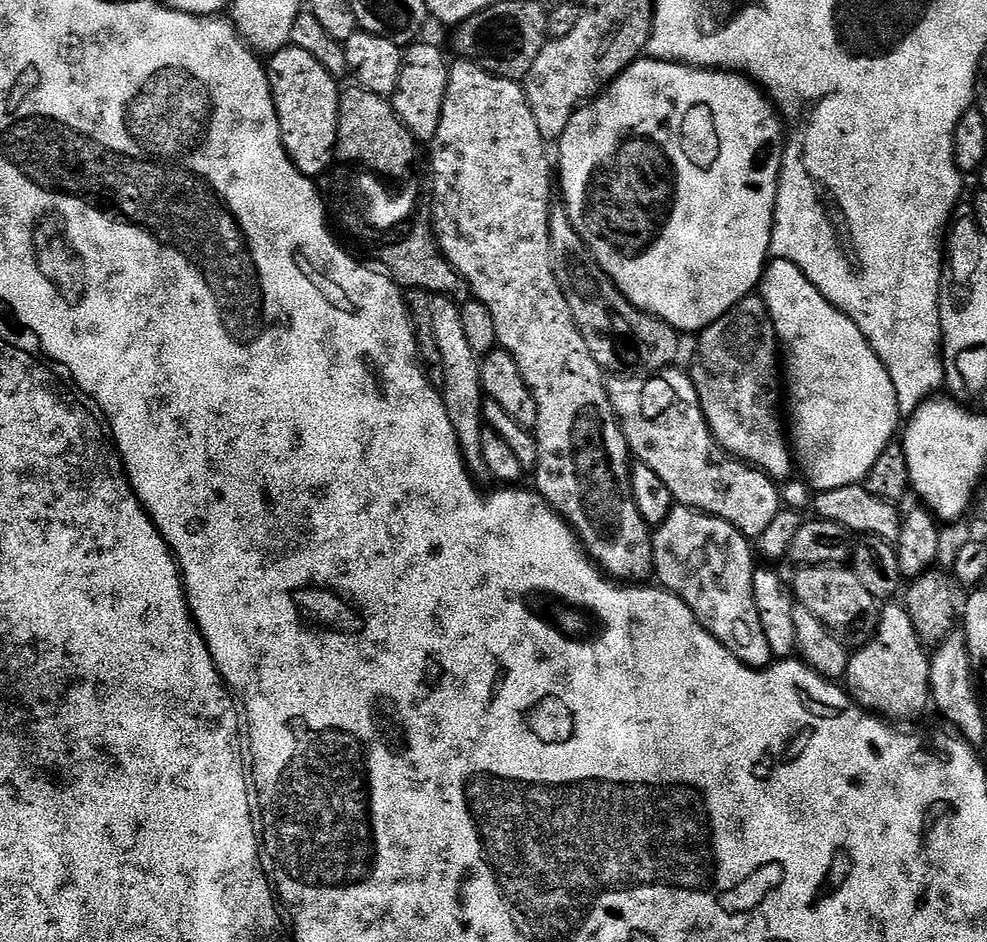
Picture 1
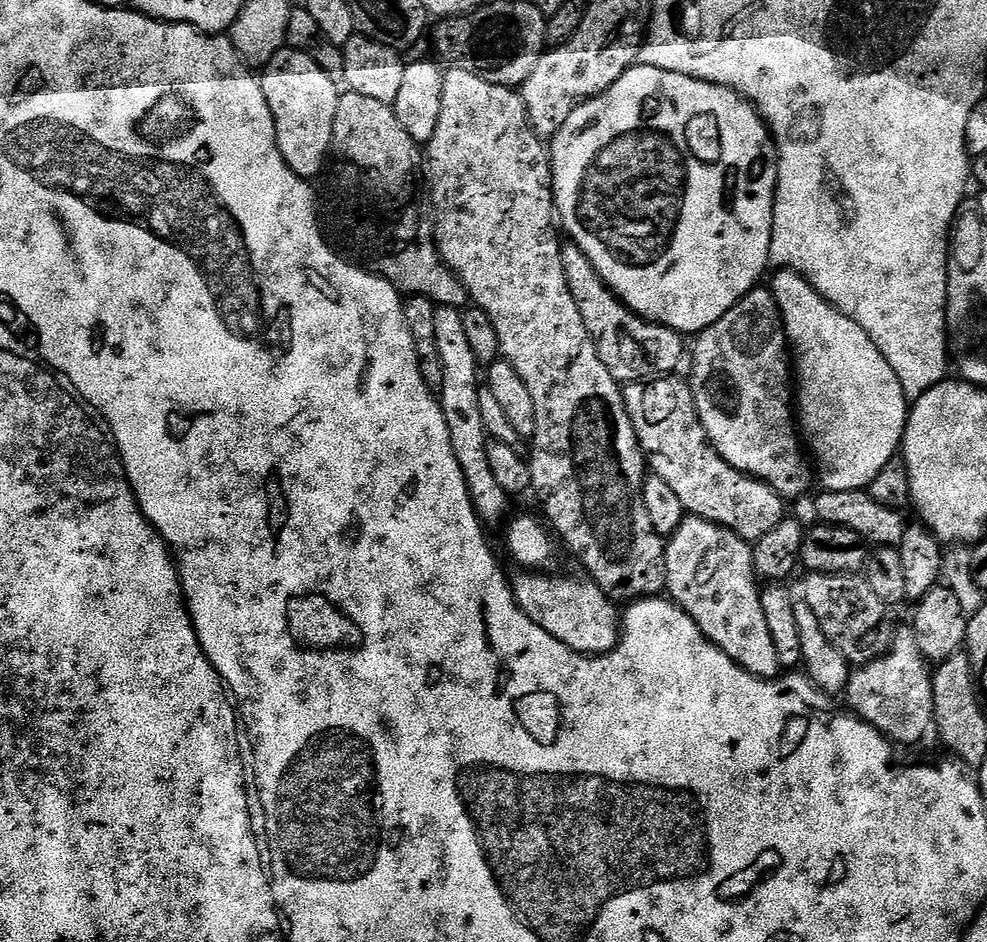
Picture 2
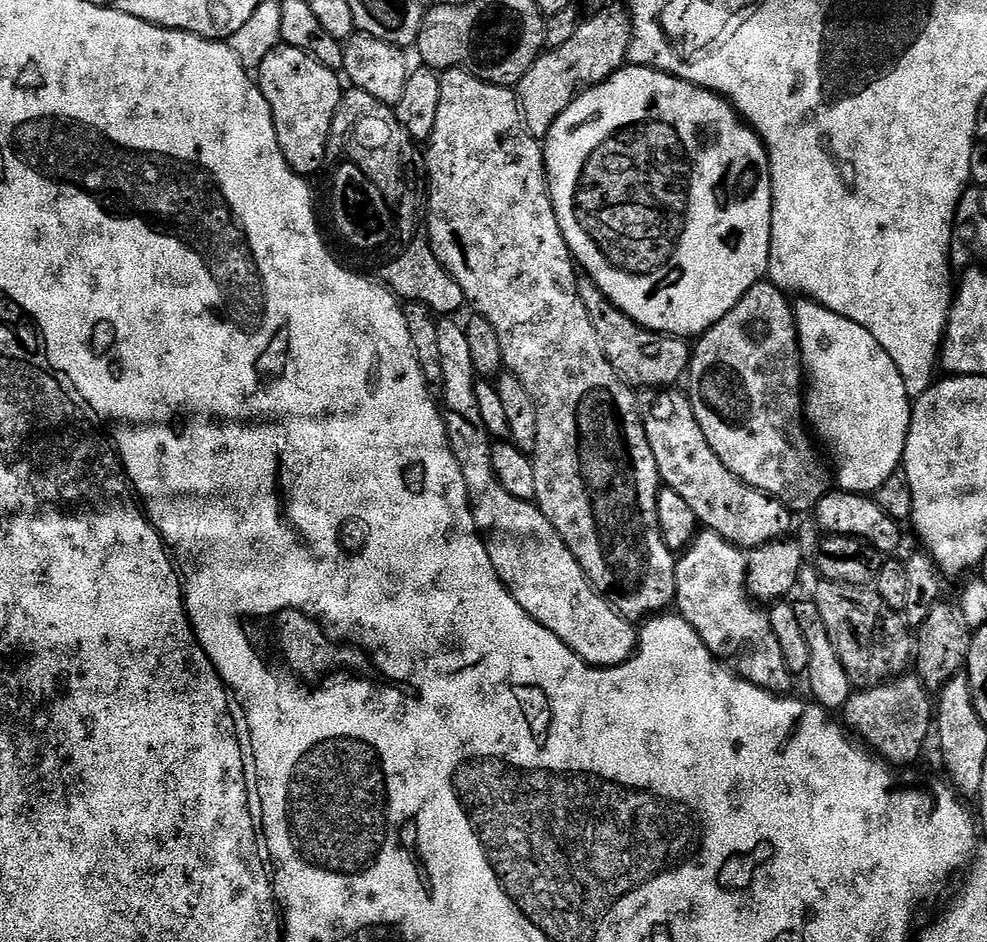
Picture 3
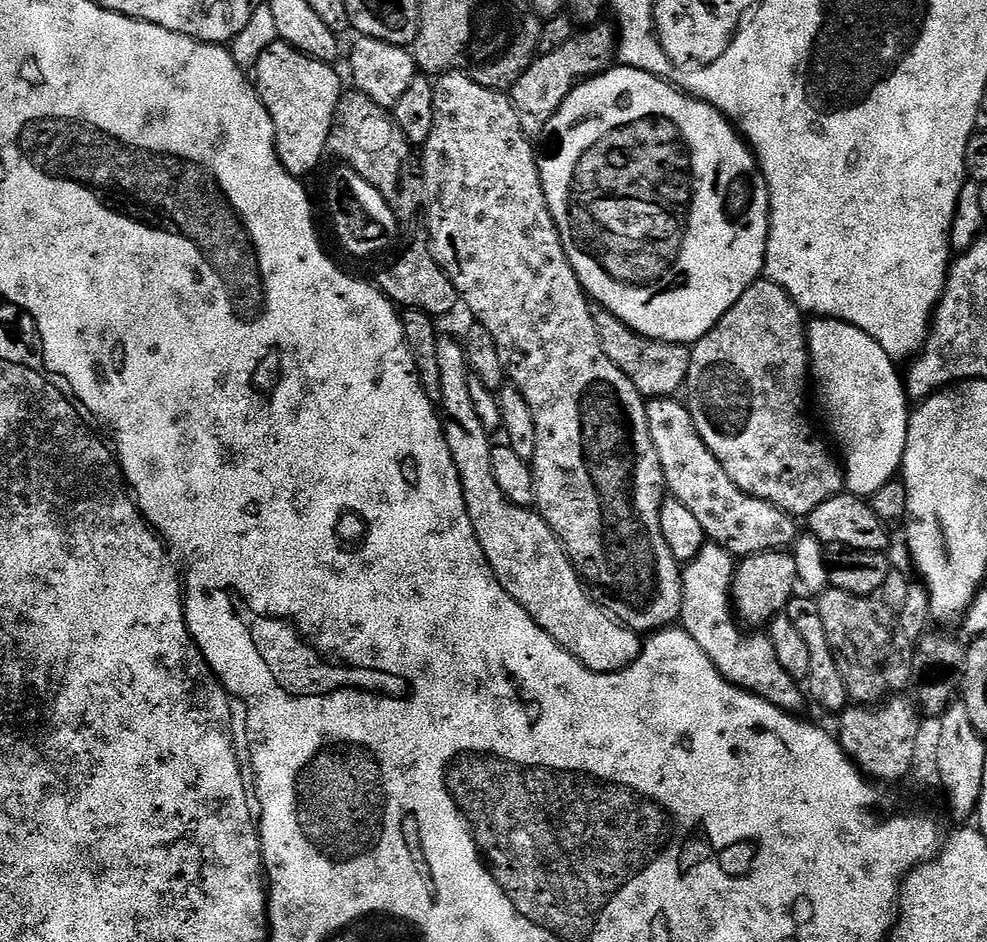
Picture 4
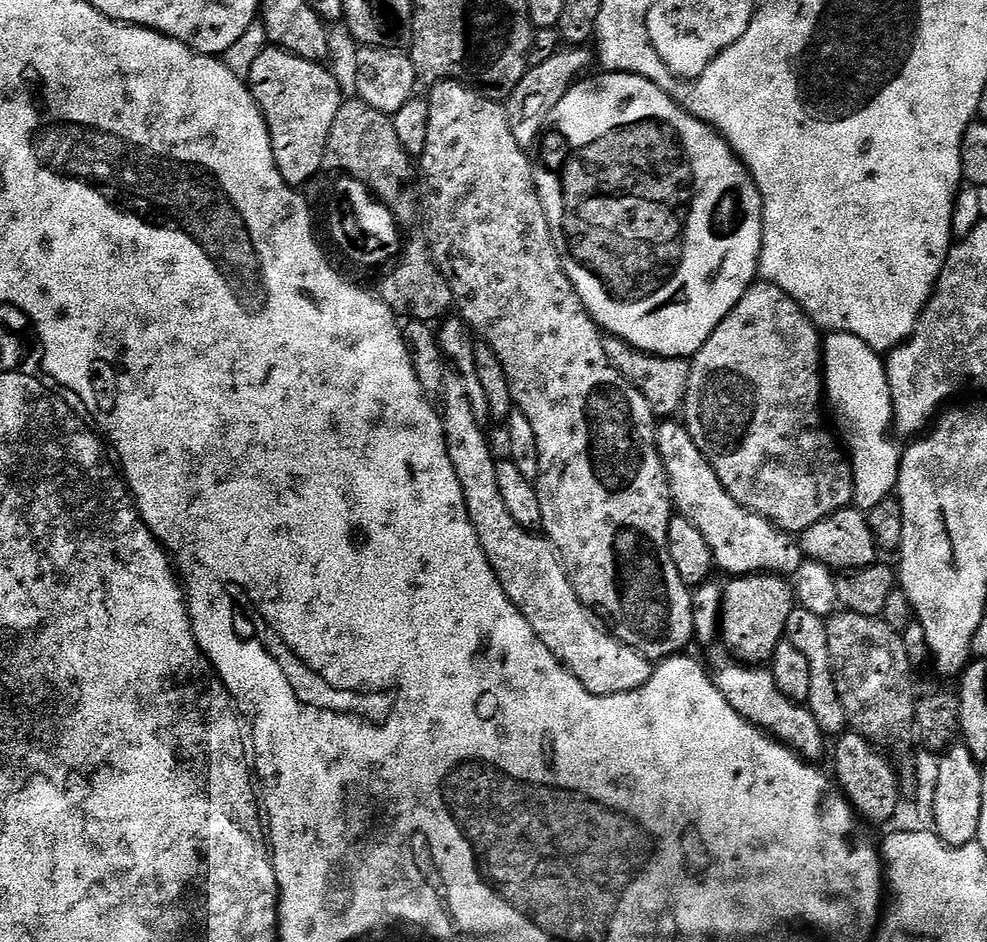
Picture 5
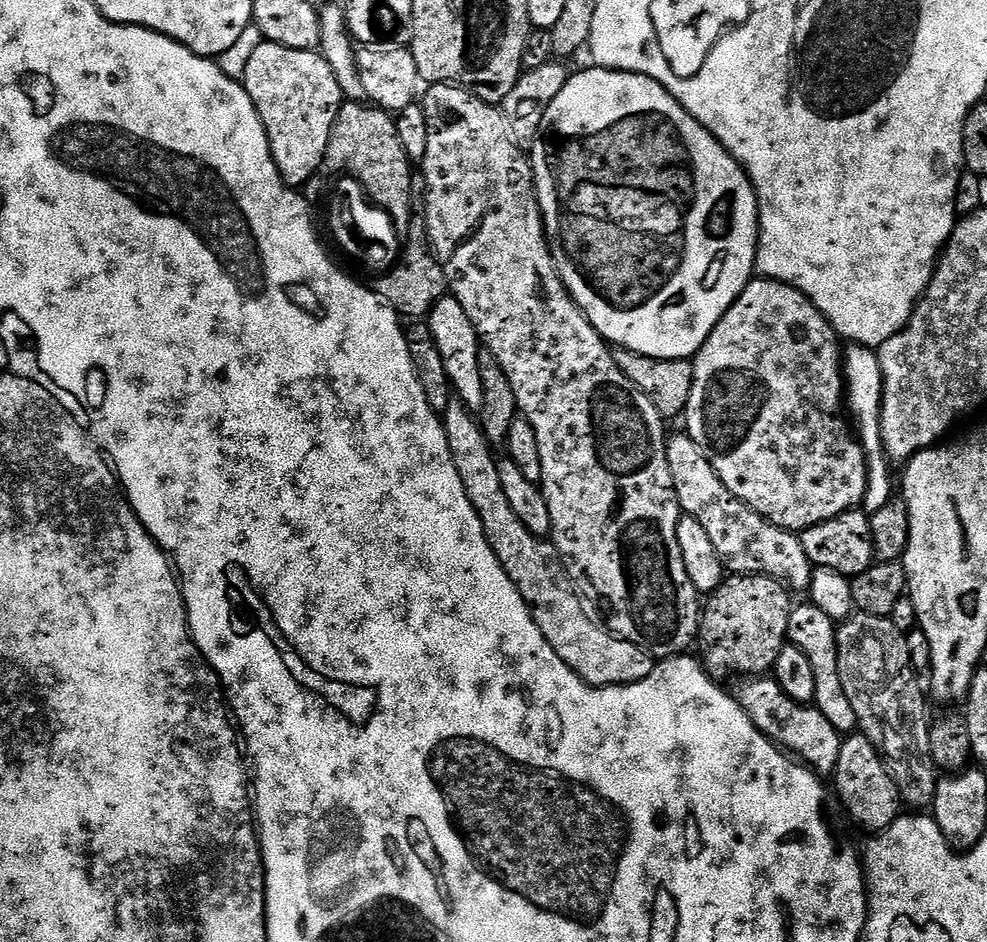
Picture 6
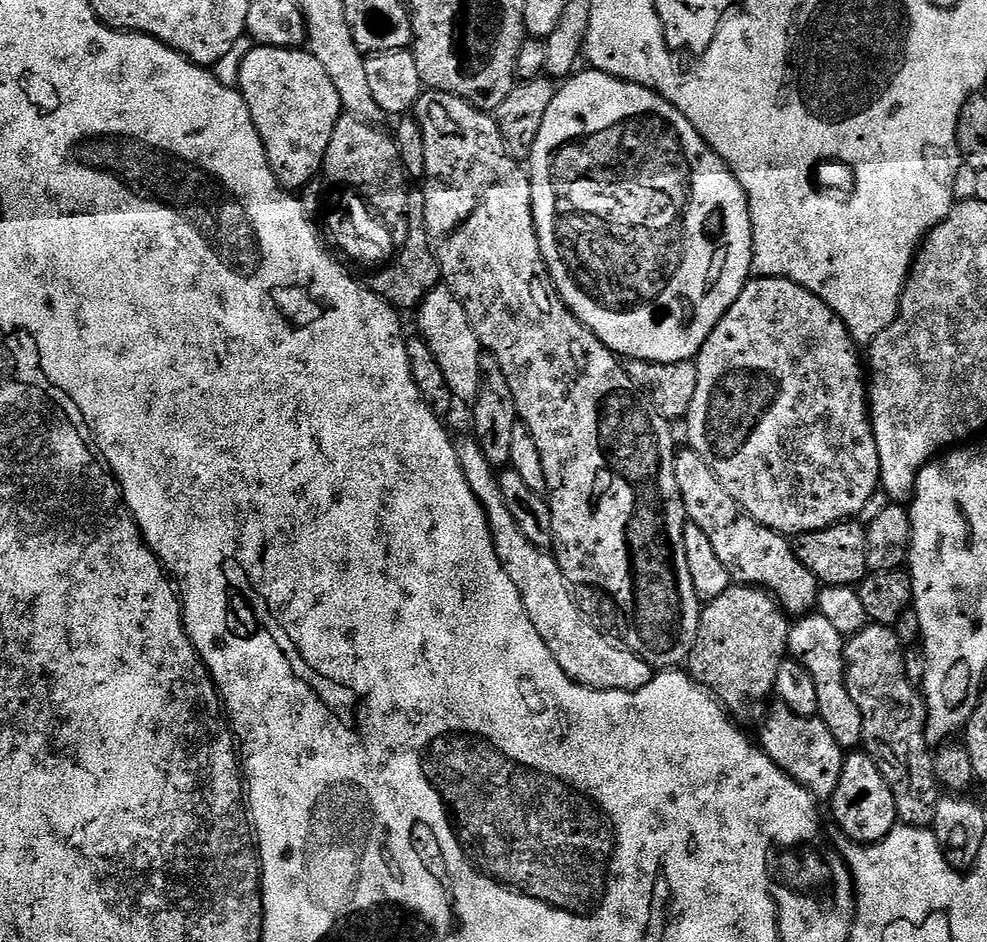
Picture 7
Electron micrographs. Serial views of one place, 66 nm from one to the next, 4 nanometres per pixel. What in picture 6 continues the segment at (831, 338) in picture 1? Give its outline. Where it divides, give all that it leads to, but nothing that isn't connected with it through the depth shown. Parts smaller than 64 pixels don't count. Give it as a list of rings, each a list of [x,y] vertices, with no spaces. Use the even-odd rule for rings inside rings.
[[[852,346],[843,353],[842,367],[846,385],[846,408],[854,421],[854,431],[864,448],[864,455],[868,458],[868,485],[862,508],[863,511],[871,514],[882,510],[882,506],[886,506],[886,502],[894,498],[894,492],[892,492],[893,465],[884,453],[882,430],[880,429],[880,411],[884,409],[884,383],[882,382],[880,358],[871,348]]]

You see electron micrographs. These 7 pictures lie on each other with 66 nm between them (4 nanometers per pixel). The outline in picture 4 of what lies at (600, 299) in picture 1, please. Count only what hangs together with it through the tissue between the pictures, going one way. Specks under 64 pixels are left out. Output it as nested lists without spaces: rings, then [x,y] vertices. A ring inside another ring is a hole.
[[[603,310],[593,311],[592,317],[602,342],[602,350],[606,350],[606,358],[610,358],[610,362],[614,362],[614,366],[618,366],[618,370],[622,370],[630,382],[634,382],[641,396],[653,400],[672,398],[677,395],[679,388],[681,391],[687,385],[692,361],[691,347],[646,338],[626,326],[626,322],[614,314]]]

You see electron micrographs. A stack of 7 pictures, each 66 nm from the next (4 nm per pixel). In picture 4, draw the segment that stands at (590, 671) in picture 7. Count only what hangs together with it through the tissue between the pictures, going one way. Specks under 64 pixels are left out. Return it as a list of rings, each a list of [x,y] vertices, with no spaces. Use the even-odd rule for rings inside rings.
[[[446,334],[440,336],[438,374],[442,378],[439,407],[442,409],[444,437],[462,482],[466,514],[470,514],[470,526],[474,526],[478,546],[482,546],[502,590],[506,590],[506,594],[510,594],[510,598],[514,598],[514,602],[522,606],[522,610],[526,610],[533,622],[550,634],[556,644],[561,644],[591,672],[621,672],[629,668],[640,656],[641,637],[596,603],[576,573],[560,537],[550,530],[540,513],[532,508],[514,506],[514,502],[502,494],[490,466],[494,444],[488,441],[490,434],[474,411],[474,398],[470,398],[470,369],[464,345],[457,337],[455,340]]]

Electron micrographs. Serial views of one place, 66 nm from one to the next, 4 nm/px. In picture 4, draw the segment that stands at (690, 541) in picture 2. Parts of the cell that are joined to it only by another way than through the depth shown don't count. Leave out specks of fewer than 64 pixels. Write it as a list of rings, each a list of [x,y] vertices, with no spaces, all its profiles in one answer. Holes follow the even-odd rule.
[[[711,542],[705,543],[696,560],[683,565],[679,627],[702,646],[704,656],[710,658],[720,675],[737,688],[753,692],[783,712],[799,713],[806,701],[805,693],[798,681],[782,670],[771,636],[760,630],[749,630],[732,607],[732,580],[736,577],[736,566],[737,561],[726,549]]]

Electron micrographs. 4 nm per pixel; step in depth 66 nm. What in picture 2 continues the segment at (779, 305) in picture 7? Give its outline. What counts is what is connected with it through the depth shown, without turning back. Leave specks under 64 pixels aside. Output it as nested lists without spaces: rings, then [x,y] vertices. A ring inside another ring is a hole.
[[[764,286],[753,288],[731,310],[722,314],[718,322],[699,333],[695,340],[696,348],[691,349],[690,387],[698,418],[718,454],[722,454],[722,458],[730,462],[734,470],[770,486],[785,501],[793,502],[800,496],[809,495],[813,491],[812,484],[814,488],[814,468],[806,455],[798,431],[798,420],[794,415],[794,372],[790,367],[790,349],[784,323],[771,291]]]

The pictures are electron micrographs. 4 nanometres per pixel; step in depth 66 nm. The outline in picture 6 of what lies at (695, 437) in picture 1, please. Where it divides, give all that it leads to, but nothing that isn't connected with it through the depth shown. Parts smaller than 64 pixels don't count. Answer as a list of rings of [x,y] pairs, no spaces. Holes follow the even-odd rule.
[[[687,434],[668,436],[666,458],[670,462],[670,474],[674,478],[681,513],[694,518],[706,529],[710,542],[714,542],[714,550],[718,550],[718,558],[729,573],[737,576],[769,576],[793,593],[803,593],[810,588],[813,567],[810,558],[806,558],[806,550],[802,550],[797,533],[775,528],[766,518],[750,510],[750,506],[734,498],[734,494],[726,490],[722,478],[718,478],[714,466],[710,466],[702,450]]]

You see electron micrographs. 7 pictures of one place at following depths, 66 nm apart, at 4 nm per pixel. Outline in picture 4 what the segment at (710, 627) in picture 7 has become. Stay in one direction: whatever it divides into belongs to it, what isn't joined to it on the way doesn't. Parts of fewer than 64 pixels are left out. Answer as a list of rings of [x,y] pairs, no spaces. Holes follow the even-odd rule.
[[[791,551],[763,552],[743,557],[737,563],[736,577],[732,580],[732,607],[737,617],[748,626],[771,624],[797,595],[798,578],[798,569]]]

